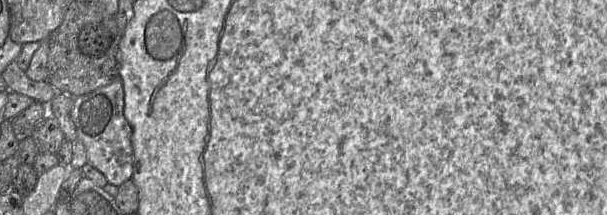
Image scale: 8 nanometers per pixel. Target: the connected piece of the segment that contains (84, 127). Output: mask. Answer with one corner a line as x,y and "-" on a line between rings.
121,80
96,89
93,92
74,98
71,112
72,121
77,130
77,140
80,140
86,149
87,163
90,163
105,175
108,183
117,187
132,179
134,171
134,155
132,147
132,127
124,115
124,88

